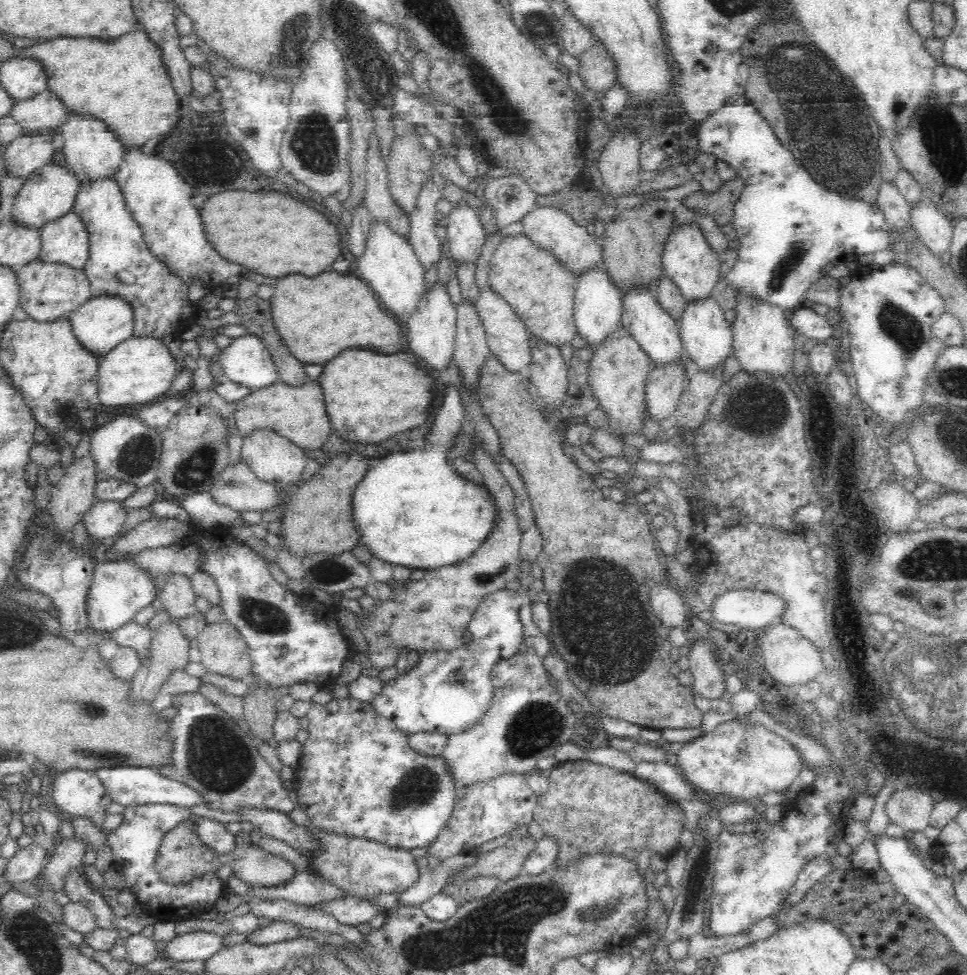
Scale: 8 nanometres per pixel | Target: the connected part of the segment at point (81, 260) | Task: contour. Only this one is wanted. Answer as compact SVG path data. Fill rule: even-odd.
M73 210L58 220L46 222L41 226L40 252L41 261L54 261L84 269L90 252L88 231Z

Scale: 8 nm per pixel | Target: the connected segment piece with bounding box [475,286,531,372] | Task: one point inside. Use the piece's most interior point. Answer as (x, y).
(506, 334)

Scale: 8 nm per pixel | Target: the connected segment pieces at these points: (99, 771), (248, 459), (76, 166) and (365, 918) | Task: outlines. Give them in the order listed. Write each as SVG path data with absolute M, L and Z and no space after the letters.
M117 766L116 768L96 768L96 775L106 787L111 801L124 807L134 804L174 804L192 808L205 804L196 789L172 778L164 777L157 767Z
M258 429L248 433L243 438L241 458L256 477L286 488L294 488L301 481L306 460L302 448L292 443L290 439L278 435L274 429Z
M69 114L68 120L61 124L60 133L65 138L63 154L67 164L72 166L73 174L80 184L88 180L102 180L102 178L115 178L118 165L122 160L124 148L114 132L94 116L78 116Z
M348 895L336 900L328 900L322 904L310 907L320 907L328 913L332 913L340 924L358 925L361 922L370 922L378 914L385 914L387 909L372 904L371 899L358 899L356 896Z

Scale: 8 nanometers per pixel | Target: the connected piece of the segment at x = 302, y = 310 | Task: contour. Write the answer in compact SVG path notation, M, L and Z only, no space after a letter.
M322 272L314 278L290 274L276 282L269 298L271 315L284 344L304 364L324 364L346 348L366 348L382 354L402 350L402 326L393 314L380 308L366 282L340 272Z

